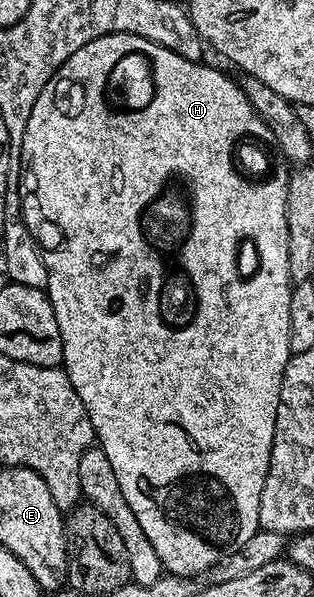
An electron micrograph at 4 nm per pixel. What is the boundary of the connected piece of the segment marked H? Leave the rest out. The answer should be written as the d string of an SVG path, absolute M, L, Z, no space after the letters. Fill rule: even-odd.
M124 32L102 36L85 46L81 46L81 50L77 50L77 54L73 54L73 58L69 58L64 62L53 74L53 78L49 78L45 90L41 90L41 94L37 94L37 102L33 102L33 114L29 114L29 126L25 126L21 159L23 159L23 181L20 182L19 188L17 188L17 194L21 198L25 226L29 226L29 230L36 242L39 243L39 248L43 251L43 257L45 258L45 266L47 267L47 287L45 291L51 299L53 314L57 314L57 326L61 330L61 342L63 343L63 363L61 367L71 380L73 390L77 390L77 398L81 398L81 406L85 406L85 410L89 414L89 422L95 431L95 440L98 447L105 450L109 463L113 465L113 474L119 476L117 482L121 485L121 494L125 494L125 502L129 502L133 514L137 514L137 522L141 522L141 530L145 530L149 542L153 542L153 550L157 550L157 558L161 558L164 569L172 576L199 578L202 572L203 575L210 573L211 569L217 567L226 556L233 554L241 546L245 546L245 542L249 542L249 538L253 538L253 534L260 531L261 490L265 486L265 474L269 470L269 458L273 450L273 430L277 422L279 387L283 381L285 366L291 361L293 355L289 346L289 298L291 297L293 281L289 270L287 184L291 181L291 172L287 159L283 156L283 151L277 146L277 138L273 138L273 130L269 130L269 126L265 126L263 119L253 110L249 98L243 93L243 85L238 79L230 80L221 69L210 68L207 62L181 58L181 54L173 54L173 50L169 50L165 46L157 46L145 38L125 34ZM170 176L180 176L181 179L187 180L187 188L191 191L191 233L188 234L187 241L183 244L183 268L187 271L192 286L195 287L195 296L163 296L163 260L151 249L150 242L152 243L152 241L145 235L145 229L140 224L143 212L151 204L156 203L157 197L167 188L165 186ZM246 236L251 236L256 250L259 251L259 269L248 280L242 280L239 277L239 268L235 265L235 251L238 250L239 243Z

